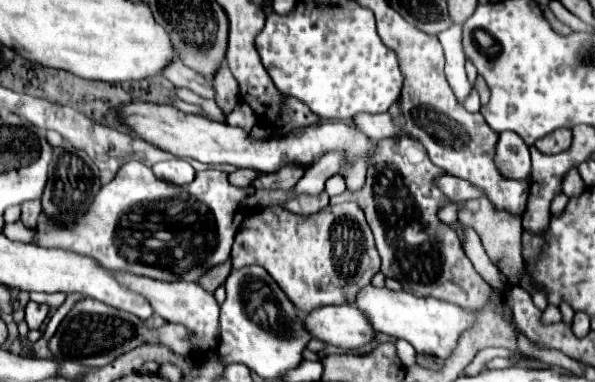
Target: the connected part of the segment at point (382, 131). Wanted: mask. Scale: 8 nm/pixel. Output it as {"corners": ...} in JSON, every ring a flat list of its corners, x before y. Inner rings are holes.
{"corners":[[390,112,384,114,358,114,354,118,356,128,360,128,368,138,372,140,384,140,384,138,396,138,396,136,408,136,404,126,396,126]]}

